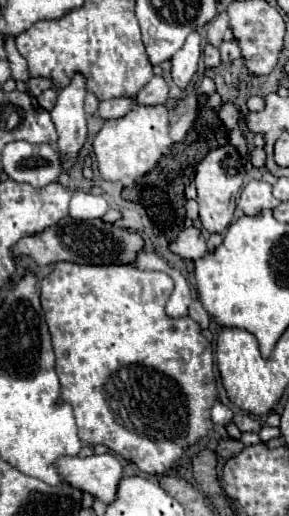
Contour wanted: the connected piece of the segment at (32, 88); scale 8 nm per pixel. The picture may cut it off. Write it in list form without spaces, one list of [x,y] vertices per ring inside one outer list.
[[[30,78],[26,82],[26,88],[28,88],[28,94],[30,96],[40,96],[42,90],[53,88],[53,83],[46,78]]]

